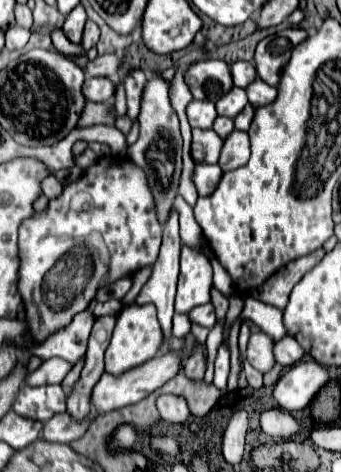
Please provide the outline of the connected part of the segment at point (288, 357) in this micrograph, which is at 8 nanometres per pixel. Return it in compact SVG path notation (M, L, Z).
M289 335L279 339L279 341L275 341L273 355L275 355L275 361L279 365L283 365L283 367L295 365L299 359L303 359L303 351L301 351L299 343L293 337L289 337Z

